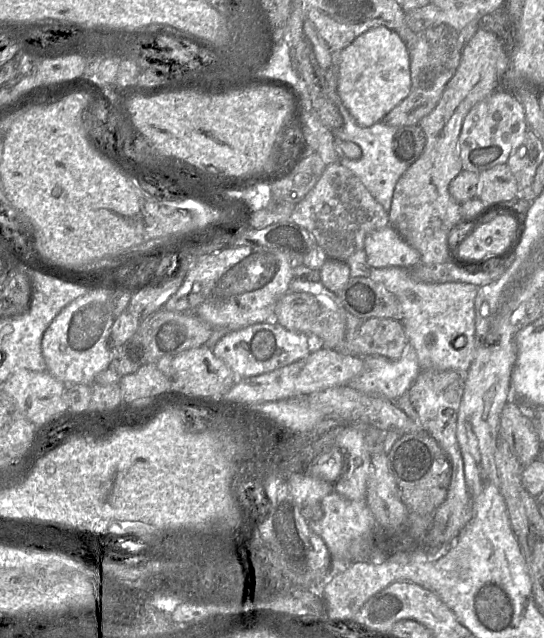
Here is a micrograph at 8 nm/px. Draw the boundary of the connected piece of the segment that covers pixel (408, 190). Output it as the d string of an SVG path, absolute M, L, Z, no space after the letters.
M479 28L463 47L456 72L447 83L438 104L418 123L425 134L425 147L419 158L398 179L388 216L390 225L419 252L423 264L451 263L457 267L460 266L455 248L448 243L451 230L463 221L460 203L457 203L449 193L450 182L463 170L458 147L459 134L463 121L471 108L502 88L499 77L505 62L503 42L500 38L491 31Z

